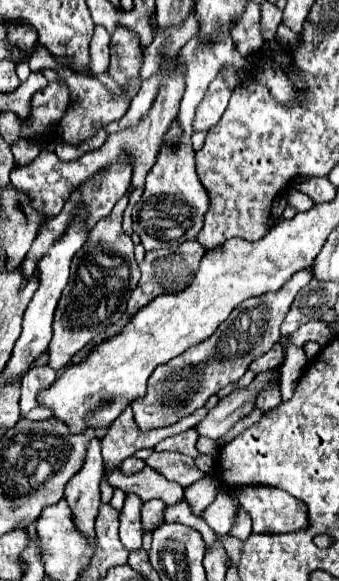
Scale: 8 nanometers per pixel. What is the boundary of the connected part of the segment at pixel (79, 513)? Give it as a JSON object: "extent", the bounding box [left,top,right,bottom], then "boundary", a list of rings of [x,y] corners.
{"extent":[64,440,104,540],"boundary":[[[92,440],[88,446],[88,460],[84,462],[84,468],[68,482],[68,488],[64,492],[64,500],[72,508],[72,518],[76,522],[76,528],[90,540],[96,538],[94,532],[94,520],[100,506],[100,482],[104,476],[104,462],[100,454],[100,442]]]}

